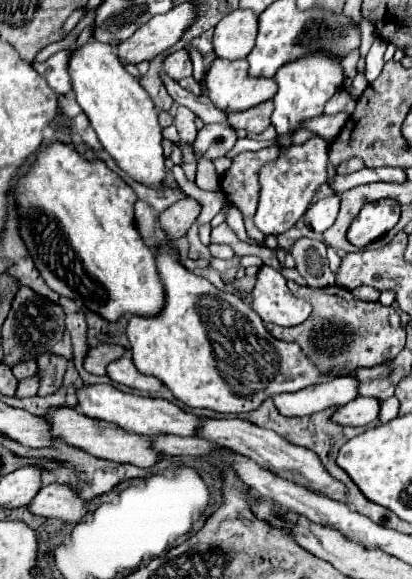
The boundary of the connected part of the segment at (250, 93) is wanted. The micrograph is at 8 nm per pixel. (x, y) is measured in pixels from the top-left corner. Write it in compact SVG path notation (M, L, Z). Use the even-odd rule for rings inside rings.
M215 59L207 71L207 77L203 79L203 93L221 109L221 111L245 111L249 107L255 107L267 99L273 99L277 93L275 79L267 77L251 77L249 75L249 63L247 59L241 61L225 61Z

